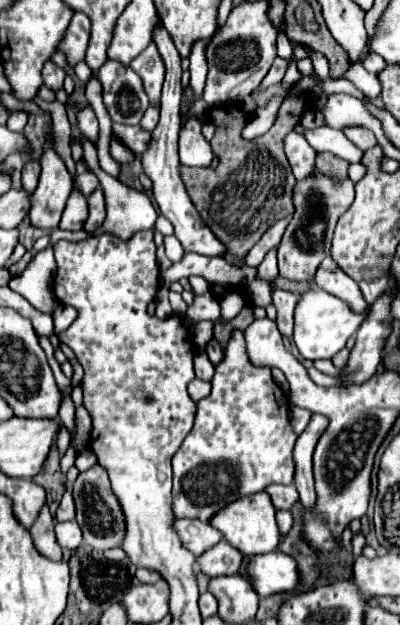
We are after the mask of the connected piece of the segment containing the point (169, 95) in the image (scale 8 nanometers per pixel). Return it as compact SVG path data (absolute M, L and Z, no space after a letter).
M157 22L155 30L153 30L153 42L165 62L167 74L165 74L165 84L163 84L163 96L161 96L161 120L157 124L157 128L151 134L151 142L149 148L143 152L143 172L149 176L149 180L153 182L153 198L157 200L157 206L161 210L161 214L173 224L175 228L175 236L179 238L179 242L183 244L185 252L197 252L197 254L205 254L205 256L223 256L223 244L213 236L213 232L203 224L201 216L197 214L185 184L181 180L181 164L179 164L179 154L177 154L177 138L179 138L179 130L181 130L181 116L179 116L179 104L181 104L181 56L169 36L169 32L165 30L165 26L161 22Z

